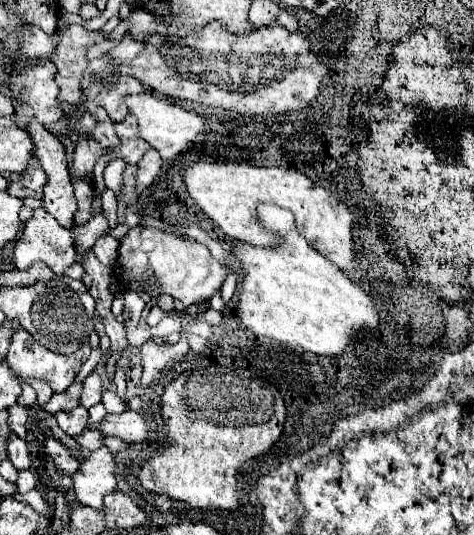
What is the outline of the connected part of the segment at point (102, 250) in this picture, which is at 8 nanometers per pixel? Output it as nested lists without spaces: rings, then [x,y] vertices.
[[[98,239],[92,249],[104,265],[112,267],[116,263],[116,257],[118,257],[118,241],[116,239]]]

